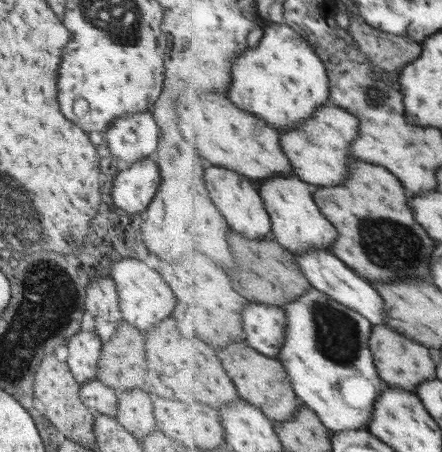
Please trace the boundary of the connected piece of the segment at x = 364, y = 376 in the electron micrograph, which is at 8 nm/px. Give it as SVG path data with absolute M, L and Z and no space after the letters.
M311 287L310 292L297 301L285 305L287 314L287 339L279 359L292 379L295 393L301 403L307 404L327 426L331 433L368 430L375 413L375 403L383 392L383 379L377 373L370 341L374 325L361 313L328 297L319 289Z

